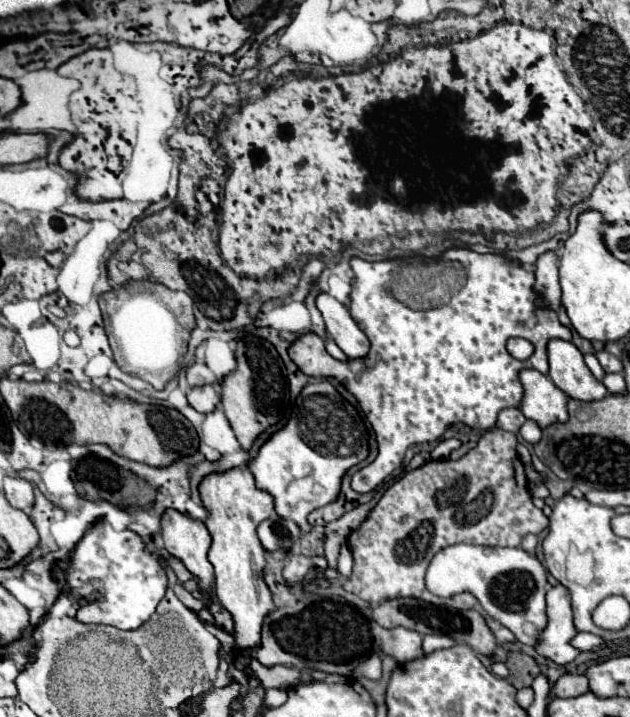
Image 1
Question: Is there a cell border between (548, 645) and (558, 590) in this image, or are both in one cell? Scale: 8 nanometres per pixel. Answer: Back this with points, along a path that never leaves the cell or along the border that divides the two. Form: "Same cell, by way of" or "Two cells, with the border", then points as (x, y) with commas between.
Same cell, by way of (558, 618)

